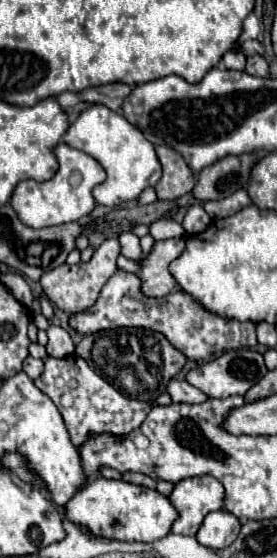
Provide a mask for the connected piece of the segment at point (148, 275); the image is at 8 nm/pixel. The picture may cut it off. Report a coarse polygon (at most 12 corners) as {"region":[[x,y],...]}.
{"region":[[183,237],[155,243],[139,271],[143,291],[163,297],[177,287],[169,265]]}

